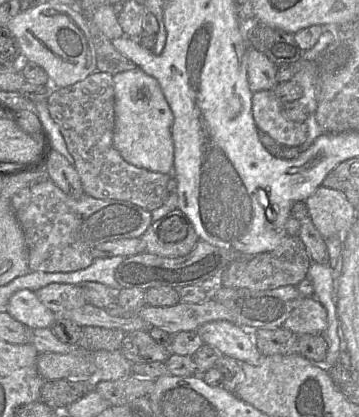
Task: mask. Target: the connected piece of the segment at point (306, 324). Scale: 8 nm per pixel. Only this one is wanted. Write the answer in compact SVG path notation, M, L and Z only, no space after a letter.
M305 298L286 318L282 327L298 336L324 334L328 327L327 311L315 298Z

